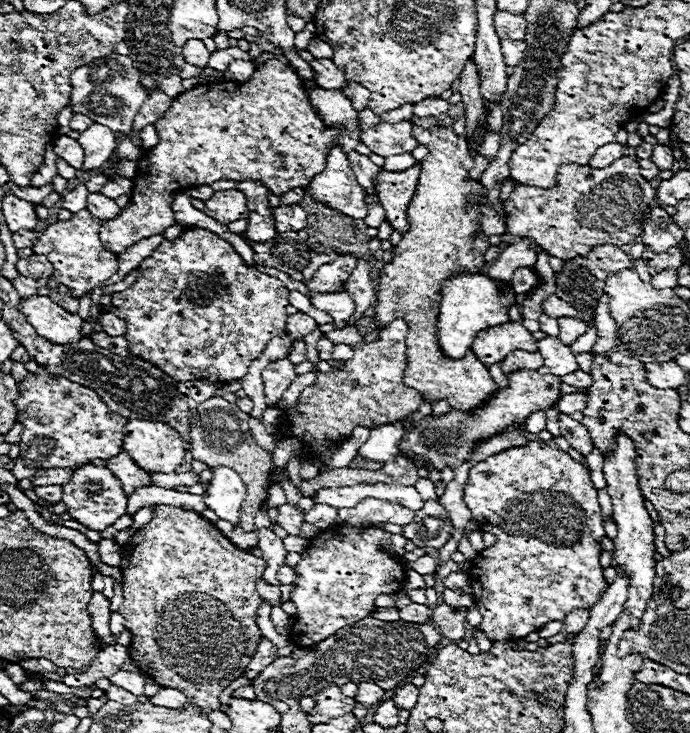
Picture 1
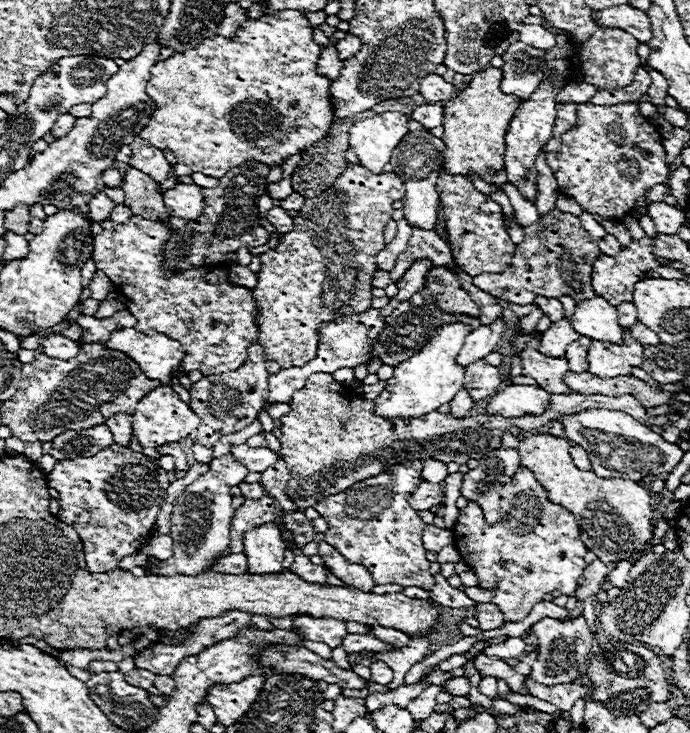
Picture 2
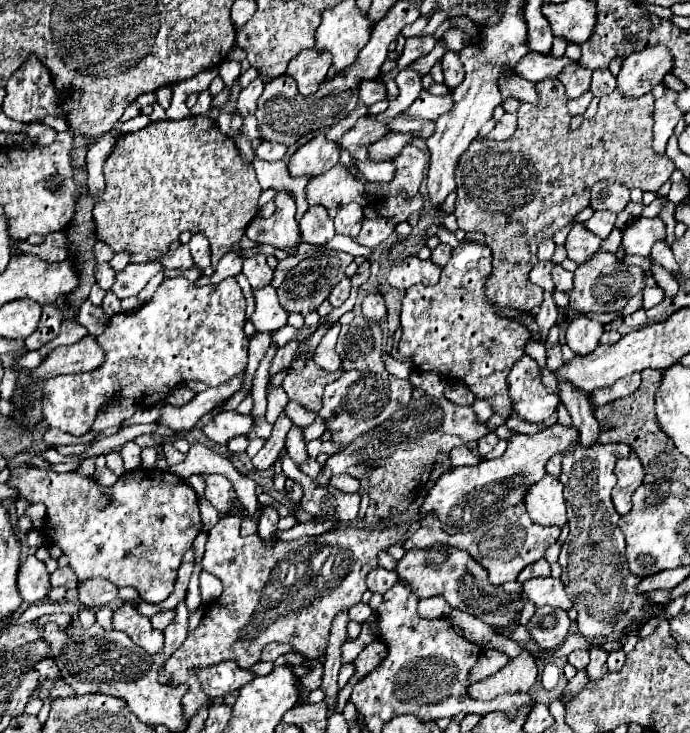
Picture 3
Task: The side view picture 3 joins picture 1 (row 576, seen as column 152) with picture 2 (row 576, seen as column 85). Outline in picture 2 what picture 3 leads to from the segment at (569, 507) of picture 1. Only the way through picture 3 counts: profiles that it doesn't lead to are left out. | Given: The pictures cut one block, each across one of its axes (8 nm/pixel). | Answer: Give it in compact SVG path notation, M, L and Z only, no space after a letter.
M518 468L508 484L502 486L502 520L488 526L482 508L468 502L454 524L454 544L462 560L472 568L480 588L496 586L494 604L506 614L508 622L520 622L544 594L560 590L574 594L586 562L586 546L580 540L576 518L548 500L544 486L528 468Z

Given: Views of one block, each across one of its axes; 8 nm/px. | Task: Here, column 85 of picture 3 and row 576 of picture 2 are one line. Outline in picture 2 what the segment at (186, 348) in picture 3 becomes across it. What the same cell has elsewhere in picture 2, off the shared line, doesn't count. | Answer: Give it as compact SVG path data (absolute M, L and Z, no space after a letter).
M420 460L394 464L388 468L388 472L364 478L364 482L356 482L350 490L320 500L312 508L328 520L328 532L324 534L324 540L334 546L348 562L366 566L376 584L398 584L404 588L418 586L430 592L434 586L434 576L430 574L430 562L426 560L426 548L422 544L422 532L426 524L412 510L408 498L404 498L420 484L420 470Z

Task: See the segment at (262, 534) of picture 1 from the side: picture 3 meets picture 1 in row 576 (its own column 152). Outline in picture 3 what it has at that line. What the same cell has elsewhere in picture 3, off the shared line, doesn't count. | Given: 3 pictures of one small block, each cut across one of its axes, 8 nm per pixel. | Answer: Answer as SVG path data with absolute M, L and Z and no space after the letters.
M150 262L150 264L128 264L122 272L116 274L114 288L110 288L110 292L114 292L120 300L130 298L130 296L138 296L138 292L146 286L146 282L156 272L162 272L162 266L158 262Z

